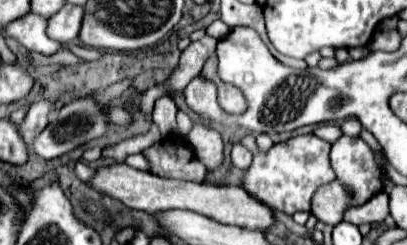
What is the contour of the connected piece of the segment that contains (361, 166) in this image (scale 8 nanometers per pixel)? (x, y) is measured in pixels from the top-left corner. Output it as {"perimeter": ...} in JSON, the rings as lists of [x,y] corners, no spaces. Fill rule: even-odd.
{"perimeter":[[[340,136],[334,144],[332,144],[332,152],[330,152],[330,160],[332,160],[332,168],[336,172],[336,182],[332,182],[334,186],[322,186],[318,188],[318,192],[312,198],[312,214],[324,222],[324,224],[332,224],[336,226],[342,220],[342,214],[346,208],[350,206],[358,206],[368,202],[374,194],[382,192],[382,180],[380,180],[380,170],[374,162],[374,154],[372,148],[362,140],[362,138],[352,138],[352,136]]]}

